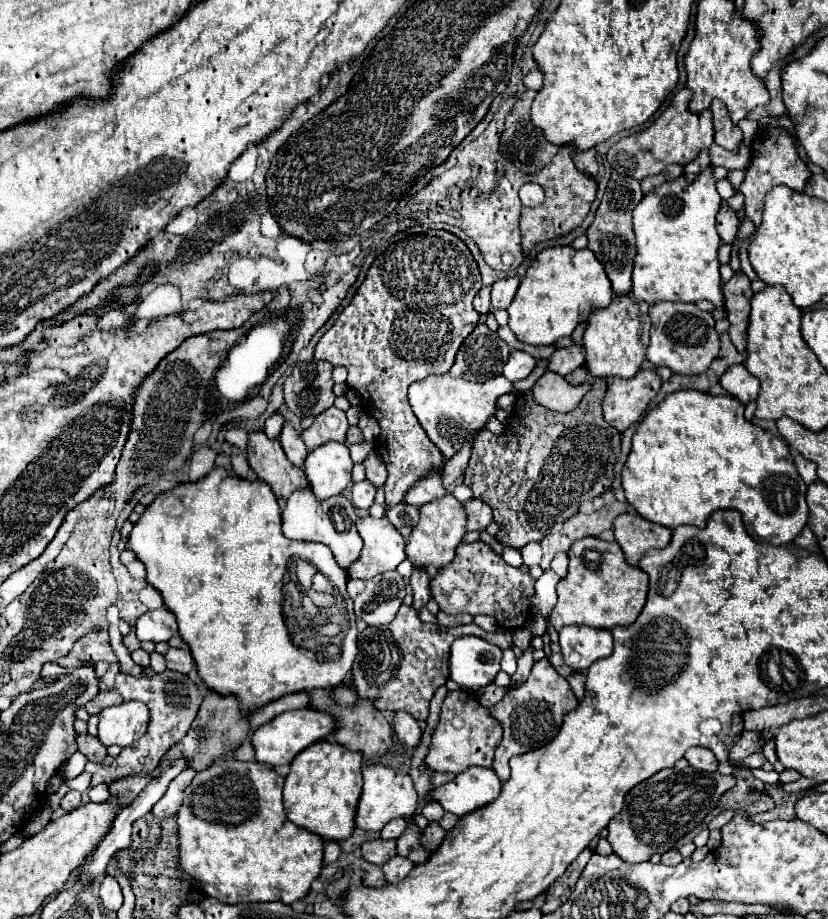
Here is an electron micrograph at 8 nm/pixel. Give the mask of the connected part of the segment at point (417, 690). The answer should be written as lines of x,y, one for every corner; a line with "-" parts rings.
401,606
395,620
385,626
369,626
359,634
359,654
353,662
353,682
359,698
369,700
377,710
405,710
415,720
425,722
429,716
429,700
435,690
449,678
449,648
461,636
473,635
508,649
513,646
509,630
494,633
481,630
477,624
447,628
441,624
423,624
411,606

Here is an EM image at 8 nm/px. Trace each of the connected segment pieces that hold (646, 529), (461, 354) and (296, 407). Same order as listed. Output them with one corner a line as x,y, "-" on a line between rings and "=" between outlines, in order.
621,514
613,524
615,540
621,546
627,564
637,564
651,548
665,548
671,542
671,530
653,524
637,514
=
479,324
461,344
449,374
473,382
485,382
501,374
509,354
509,346
497,336
497,332
=
297,362
283,382
285,406
301,418
317,416
325,408
333,406
335,394
331,372
333,366
329,362

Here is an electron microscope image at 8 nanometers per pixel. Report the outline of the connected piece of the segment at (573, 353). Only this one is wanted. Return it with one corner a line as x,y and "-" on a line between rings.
569,346
569,348
561,348
561,350
555,350
553,356
549,358
547,362
547,370
559,374
559,376
567,376
569,372
573,372
575,368
583,366
585,362
585,354
583,354
583,348
581,346

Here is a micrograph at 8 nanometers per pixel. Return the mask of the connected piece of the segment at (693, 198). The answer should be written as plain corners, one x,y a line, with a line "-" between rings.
713,166
701,170
693,182
687,178
675,178
671,182
661,184
653,192
645,194
643,200
635,206
633,212
633,232
635,232
635,246
637,256
633,260
633,296
637,300
645,300
649,304
671,300
671,302
699,302
709,300
715,304
715,318
725,316
723,308
723,292
721,292
721,276
719,276
719,262
717,262
717,248
721,238
715,230
715,216
719,212
721,198
715,190

